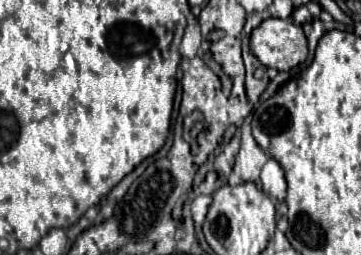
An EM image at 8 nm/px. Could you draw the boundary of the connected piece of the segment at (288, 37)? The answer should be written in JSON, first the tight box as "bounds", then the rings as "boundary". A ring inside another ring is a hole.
{"bounds":[251,19,307,71],"boundary":[[[267,19],[251,33],[251,53],[277,71],[289,71],[307,59],[307,37],[289,19]]]}

